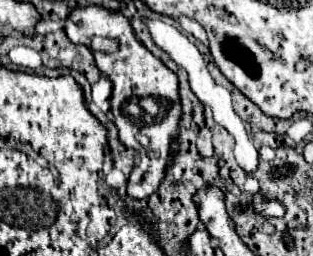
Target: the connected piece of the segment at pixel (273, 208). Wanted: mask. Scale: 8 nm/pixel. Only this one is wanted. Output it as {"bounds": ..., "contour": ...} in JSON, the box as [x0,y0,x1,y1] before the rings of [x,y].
{"bounds":[254,198,284,216],"contour":[[[262,198],[262,202],[254,204],[254,210],[264,214],[264,216],[284,216],[284,206],[278,200]]]}

